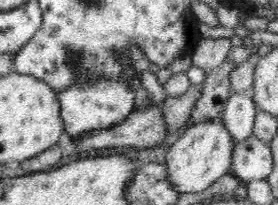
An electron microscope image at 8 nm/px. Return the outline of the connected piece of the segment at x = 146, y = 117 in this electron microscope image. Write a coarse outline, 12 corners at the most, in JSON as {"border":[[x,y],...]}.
{"border":[[160,107],[71,140],[80,152],[152,148],[169,134]]}

